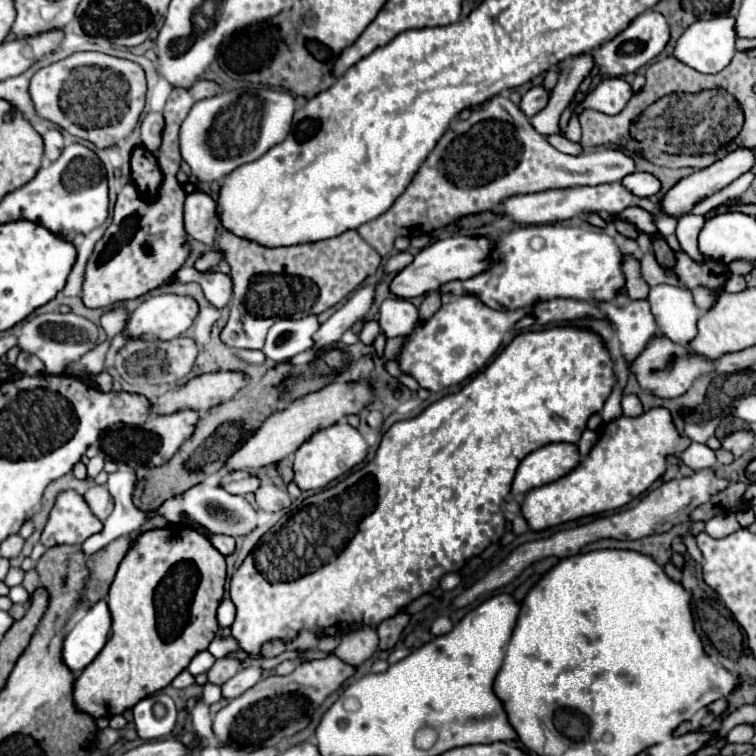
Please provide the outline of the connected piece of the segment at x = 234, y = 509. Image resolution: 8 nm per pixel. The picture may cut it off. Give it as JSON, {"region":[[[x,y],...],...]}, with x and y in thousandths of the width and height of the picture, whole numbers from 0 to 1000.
{"region":[[[263,639],[247,647],[247,652],[237,652],[237,657],[226,657],[226,663],[216,663],[213,668],[216,684],[226,692],[237,692],[239,687],[247,687],[253,694],[261,694],[266,705],[295,705],[303,710],[319,710],[329,708],[340,697],[340,673],[332,671],[332,665],[321,655],[308,655],[298,649],[292,642],[274,642]]]}

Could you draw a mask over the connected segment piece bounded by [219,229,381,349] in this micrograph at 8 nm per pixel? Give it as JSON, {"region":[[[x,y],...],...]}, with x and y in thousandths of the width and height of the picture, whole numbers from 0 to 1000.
{"region":[[[295,303],[290,329],[300,337],[298,345],[306,351],[308,369],[306,409],[292,435],[292,451],[311,462],[345,462],[353,435],[374,419],[401,422],[427,414],[470,385],[504,348],[501,335],[485,324],[472,306],[456,306],[448,313],[419,321],[351,329]]]}

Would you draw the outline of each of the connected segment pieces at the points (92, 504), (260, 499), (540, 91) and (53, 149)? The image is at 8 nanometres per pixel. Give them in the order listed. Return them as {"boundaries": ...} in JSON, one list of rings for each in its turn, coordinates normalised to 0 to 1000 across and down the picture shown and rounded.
{"boundaries":[[[[123,642],[118,644],[118,649],[110,655],[120,679],[126,679],[126,684],[131,684],[131,689],[139,689],[147,676],[149,676],[149,657],[144,655],[144,649],[134,642]]],[[[351,639],[337,649],[337,663],[343,668],[343,673],[348,676],[369,676],[374,671],[385,668],[385,660],[377,649],[372,649],[369,644],[364,644],[361,639]]],[[[705,115],[692,126],[687,142],[697,155],[705,155],[713,144],[718,144],[718,139],[724,139],[724,128],[729,128],[729,123],[721,115]]],[[[65,171],[60,179],[57,179],[57,187],[60,187],[60,208],[65,213],[73,213],[78,208],[78,202],[83,200],[83,181],[75,171]]]]}

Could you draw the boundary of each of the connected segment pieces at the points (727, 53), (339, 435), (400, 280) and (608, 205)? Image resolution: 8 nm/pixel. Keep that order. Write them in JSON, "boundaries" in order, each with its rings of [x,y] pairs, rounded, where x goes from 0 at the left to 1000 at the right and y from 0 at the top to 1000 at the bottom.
{"boundaries":[[[[948,22],[948,25],[938,25],[938,28],[919,28],[898,49],[898,54],[890,65],[890,75],[896,81],[903,81],[906,86],[917,89],[925,97],[951,97],[956,89],[964,86],[964,81],[972,70],[972,52],[975,49],[972,49],[970,33],[972,33],[970,22]]],[[[443,560],[438,565],[430,565],[419,573],[414,573],[393,597],[388,607],[388,623],[390,623],[390,639],[396,647],[425,647],[435,636],[446,634],[448,628],[459,626],[464,618],[478,612],[485,602],[485,586],[478,578],[478,573],[464,565],[462,560]]],[[[594,313],[594,316],[583,316],[575,319],[573,324],[557,329],[546,348],[538,351],[536,356],[530,356],[515,374],[515,385],[522,393],[552,393],[552,390],[562,390],[565,385],[575,385],[583,377],[589,377],[591,372],[599,369],[620,369],[642,356],[649,353],[647,345],[647,335],[649,335],[649,319],[642,313]]],[[[803,242],[803,245],[771,245],[766,250],[724,250],[718,255],[697,255],[697,258],[681,258],[665,266],[668,276],[665,284],[676,287],[681,295],[692,298],[718,298],[718,295],[734,295],[734,292],[747,292],[763,284],[779,284],[790,279],[803,279],[803,282],[821,282],[832,271],[837,271],[837,258],[824,250],[821,242]]]]}

